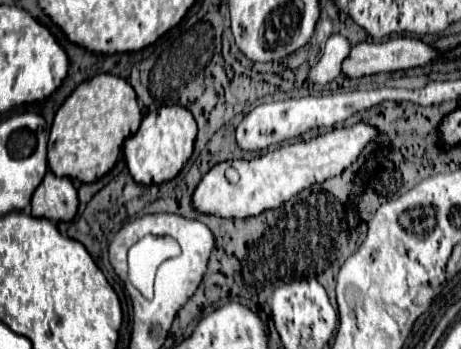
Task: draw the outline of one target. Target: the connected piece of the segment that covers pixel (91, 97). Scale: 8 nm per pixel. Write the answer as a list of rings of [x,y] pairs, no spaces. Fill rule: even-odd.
[[[99,73],[83,81],[59,107],[49,135],[49,167],[57,177],[93,183],[115,165],[127,137],[135,135],[141,123],[141,109],[133,87],[115,75]]]

